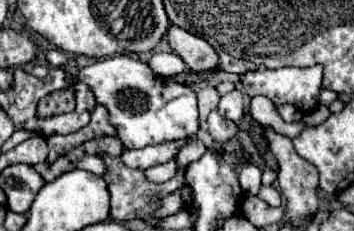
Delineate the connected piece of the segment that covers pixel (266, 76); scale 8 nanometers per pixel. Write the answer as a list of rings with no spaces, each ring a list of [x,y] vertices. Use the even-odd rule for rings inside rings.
[[[311,66],[311,68],[277,68],[277,70],[267,70],[267,68],[257,68],[253,72],[243,74],[241,84],[245,84],[245,92],[253,96],[267,96],[275,104],[293,104],[299,112],[309,114],[319,106],[319,92],[321,92],[321,80],[323,80],[323,66]]]

